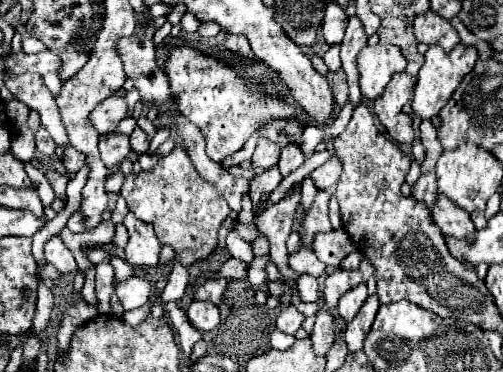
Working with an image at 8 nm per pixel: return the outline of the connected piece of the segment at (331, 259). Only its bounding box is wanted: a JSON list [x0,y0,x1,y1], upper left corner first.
[314,231,356,269]

